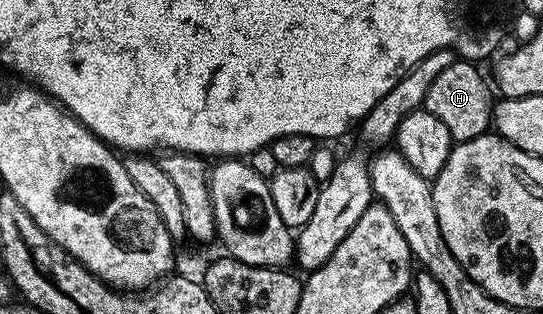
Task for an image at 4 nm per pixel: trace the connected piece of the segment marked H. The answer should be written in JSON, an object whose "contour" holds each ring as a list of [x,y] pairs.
{"contour":[[[457,58],[450,66],[446,66],[446,70],[442,70],[442,74],[438,74],[438,78],[434,78],[434,83],[431,84],[422,105],[430,114],[434,114],[434,118],[442,121],[446,126],[446,130],[450,130],[453,141],[456,142],[478,138],[492,128],[494,92],[490,84],[490,89],[488,89],[483,74],[476,67],[477,65],[467,58]]]}

